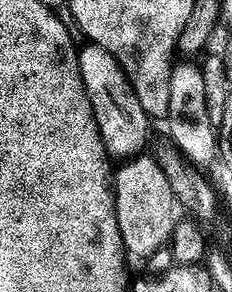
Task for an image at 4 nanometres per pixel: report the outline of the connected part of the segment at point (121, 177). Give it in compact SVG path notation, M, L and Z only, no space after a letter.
M152 155L135 156L116 169L113 197L119 234L130 257L148 258L168 245L175 222L179 219L179 205L171 194L167 178L163 178L163 170L159 170Z

